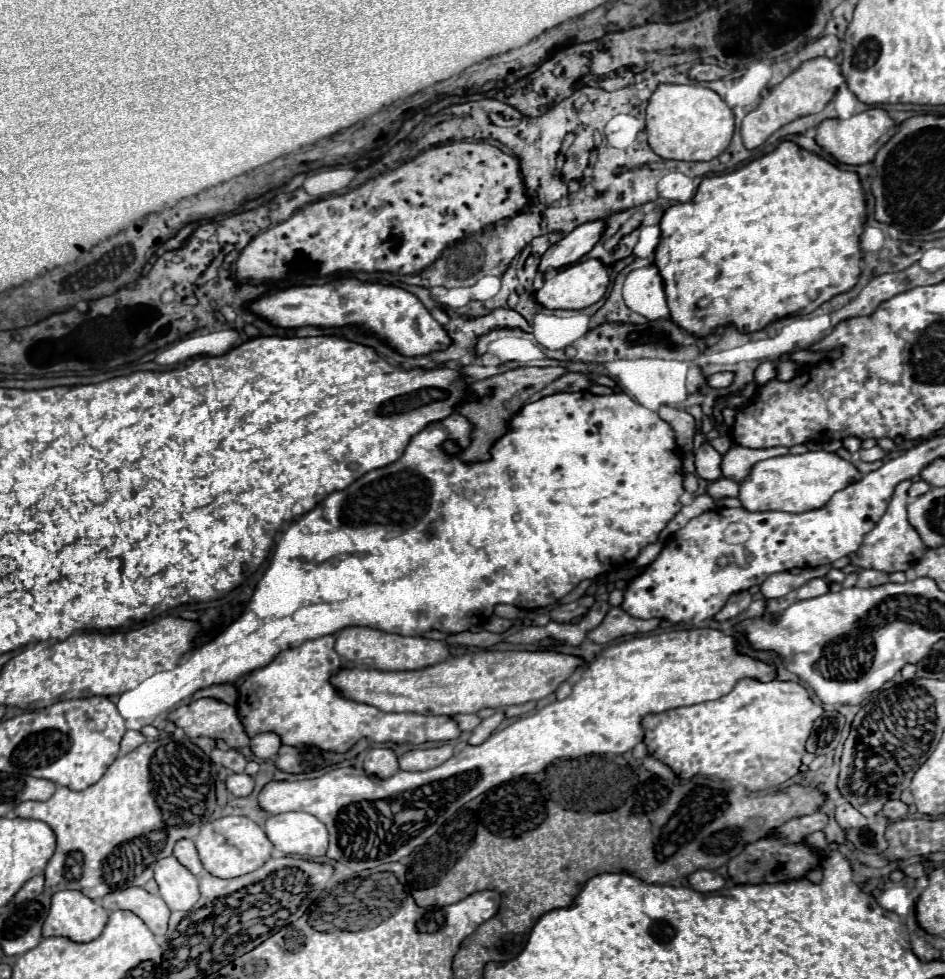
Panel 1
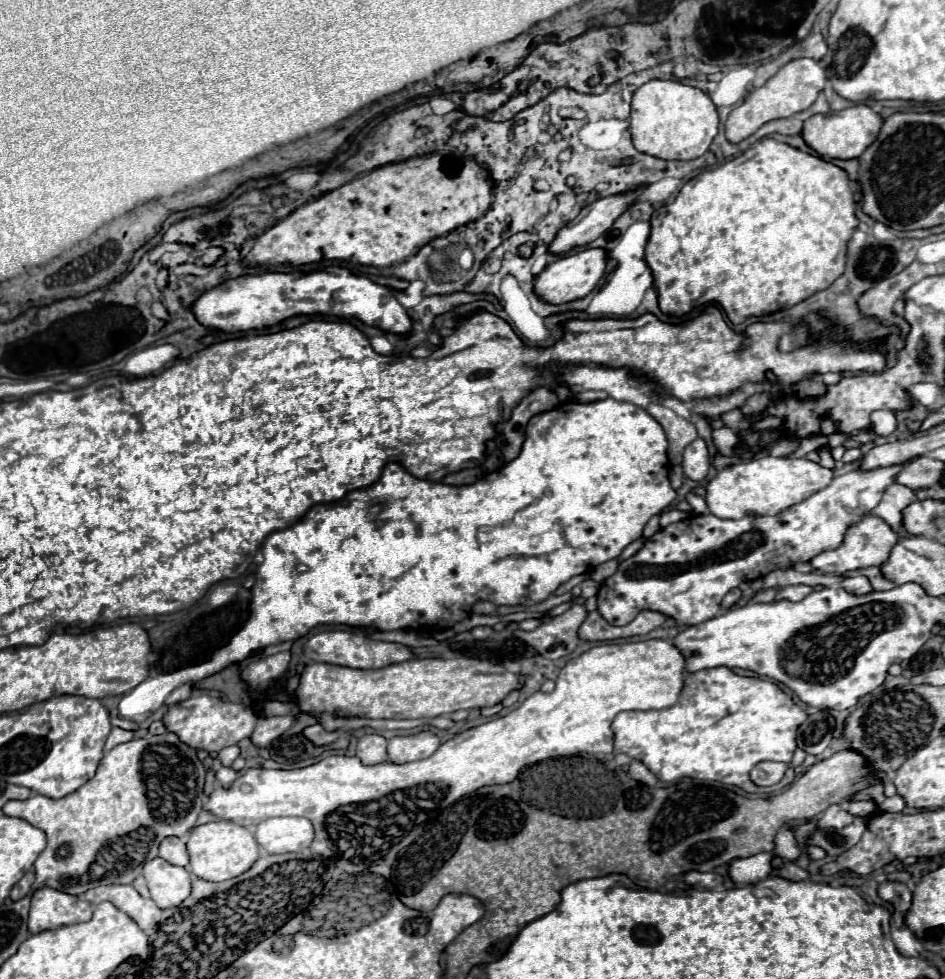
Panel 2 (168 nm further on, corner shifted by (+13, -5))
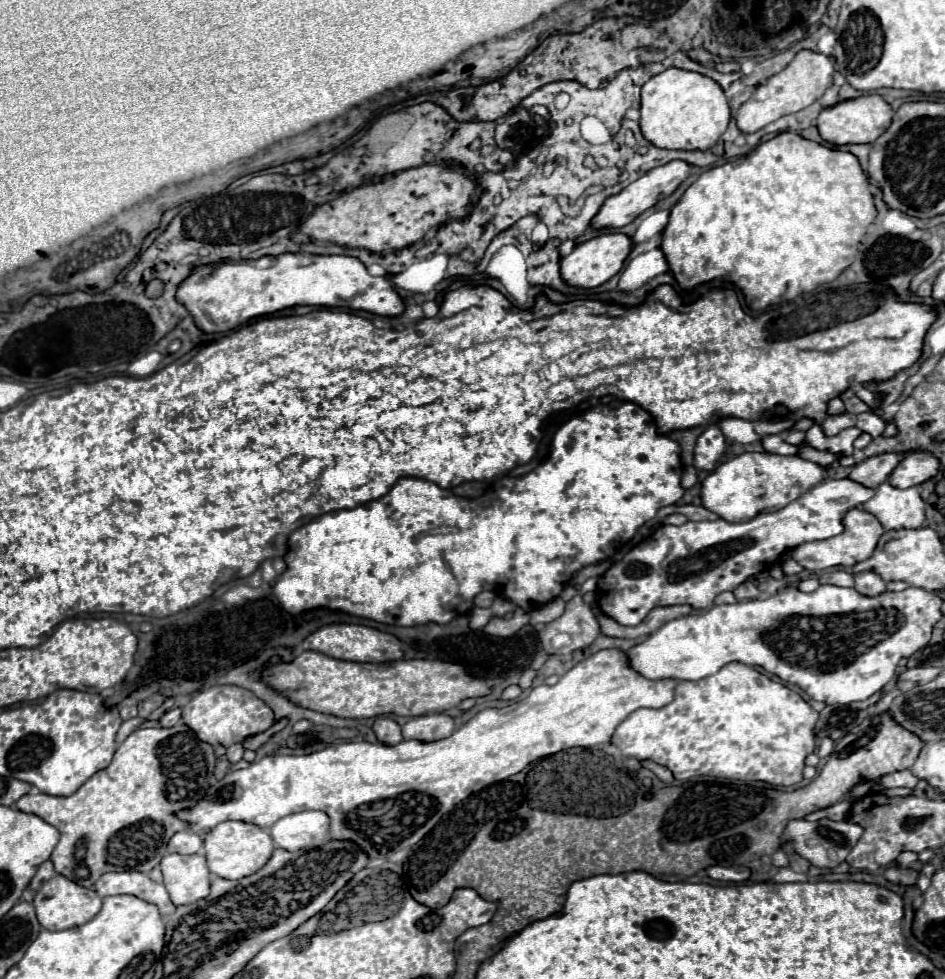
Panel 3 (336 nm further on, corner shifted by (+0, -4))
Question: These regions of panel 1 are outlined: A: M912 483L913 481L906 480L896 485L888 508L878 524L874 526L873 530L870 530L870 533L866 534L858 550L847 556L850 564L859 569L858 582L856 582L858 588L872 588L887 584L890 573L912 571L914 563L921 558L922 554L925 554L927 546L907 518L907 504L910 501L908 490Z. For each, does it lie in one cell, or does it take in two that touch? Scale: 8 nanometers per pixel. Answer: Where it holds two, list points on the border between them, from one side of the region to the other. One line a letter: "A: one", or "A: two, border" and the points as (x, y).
A: two, border (859, 570), (861, 568), (873, 568), (885, 571), (888, 574)

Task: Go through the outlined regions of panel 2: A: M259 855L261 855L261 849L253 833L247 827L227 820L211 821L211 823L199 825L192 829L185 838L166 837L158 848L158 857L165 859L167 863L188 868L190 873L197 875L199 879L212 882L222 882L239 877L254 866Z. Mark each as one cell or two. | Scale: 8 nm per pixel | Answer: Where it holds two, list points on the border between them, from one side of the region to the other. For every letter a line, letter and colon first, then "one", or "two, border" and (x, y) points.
A: two, border (185, 838), (187, 853), (189, 868)

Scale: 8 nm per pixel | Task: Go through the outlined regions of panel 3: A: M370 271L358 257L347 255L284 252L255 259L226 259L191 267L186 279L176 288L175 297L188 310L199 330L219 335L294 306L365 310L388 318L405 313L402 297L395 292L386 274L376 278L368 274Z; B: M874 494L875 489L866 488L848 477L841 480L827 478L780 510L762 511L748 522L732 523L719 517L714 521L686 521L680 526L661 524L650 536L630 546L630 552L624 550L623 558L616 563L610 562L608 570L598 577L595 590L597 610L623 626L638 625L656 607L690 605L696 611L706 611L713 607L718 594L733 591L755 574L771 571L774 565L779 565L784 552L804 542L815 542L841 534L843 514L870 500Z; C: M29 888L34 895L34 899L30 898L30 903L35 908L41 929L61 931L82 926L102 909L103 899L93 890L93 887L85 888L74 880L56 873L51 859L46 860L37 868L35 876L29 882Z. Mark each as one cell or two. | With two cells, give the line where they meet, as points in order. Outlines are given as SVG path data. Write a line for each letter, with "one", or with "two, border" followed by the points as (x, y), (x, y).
A: one
B: one
C: two, border (57, 873), (44, 881), (33, 892)

